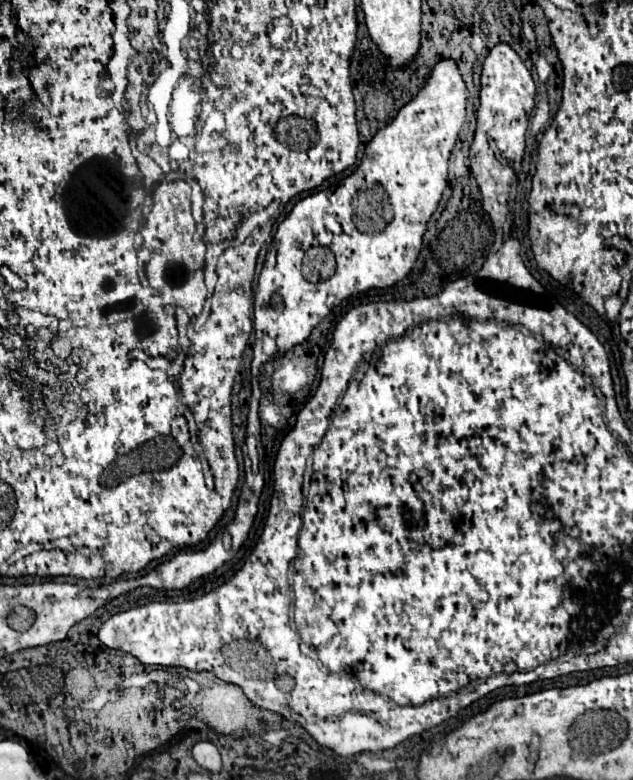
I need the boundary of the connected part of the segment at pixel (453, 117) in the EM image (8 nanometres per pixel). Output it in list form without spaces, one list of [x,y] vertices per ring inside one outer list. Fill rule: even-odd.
[[[440,60],[436,68],[432,70],[430,78],[426,80],[424,90],[420,90],[410,104],[406,104],[396,118],[382,128],[366,146],[362,162],[354,174],[350,174],[344,180],[344,196],[332,196],[328,198],[322,192],[310,194],[296,202],[292,212],[284,218],[284,222],[278,226],[276,236],[273,236],[272,245],[276,246],[276,266],[266,267],[265,262],[262,274],[258,278],[258,284],[254,295],[254,360],[251,362],[251,391],[247,420],[247,434],[260,438],[259,402],[262,392],[259,385],[260,366],[266,362],[266,354],[262,352],[262,336],[268,334],[278,348],[278,354],[284,354],[296,344],[302,344],[312,328],[326,318],[335,306],[351,296],[360,292],[366,292],[370,288],[390,288],[398,280],[406,278],[410,270],[414,268],[420,248],[422,248],[422,236],[426,232],[426,224],[430,216],[436,212],[438,202],[448,186],[448,160],[450,150],[454,148],[456,136],[462,128],[466,116],[466,86],[460,78],[460,72],[454,64],[454,60]],[[332,214],[338,218],[338,224],[342,228],[340,234],[334,234],[326,228],[324,216]],[[310,246],[326,246],[336,256],[336,274],[328,278],[326,282],[312,284],[304,280],[300,274],[302,258]]]

